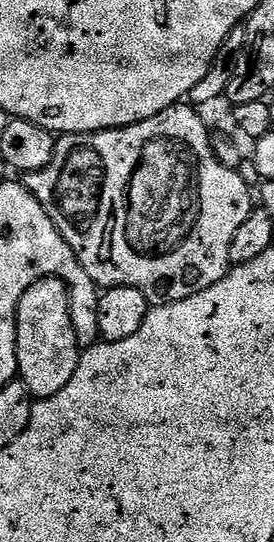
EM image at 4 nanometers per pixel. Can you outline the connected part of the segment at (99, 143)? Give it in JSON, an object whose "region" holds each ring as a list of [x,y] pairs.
{"region":[[[182,102],[163,110],[155,118],[147,118],[138,124],[132,124],[126,128],[112,128],[106,132],[82,132],[80,134],[65,134],[60,137],[55,146],[55,158],[38,172],[30,172],[24,177],[25,189],[39,201],[43,210],[55,222],[59,234],[71,246],[71,250],[79,258],[83,270],[91,274],[91,278],[97,283],[98,289],[118,288],[119,286],[131,286],[139,290],[149,300],[150,305],[170,304],[171,302],[183,302],[183,298],[191,298],[211,286],[215,286],[224,278],[231,265],[231,242],[235,242],[235,234],[239,234],[239,226],[247,222],[247,218],[253,213],[255,196],[251,193],[251,186],[235,168],[223,166],[219,158],[215,156],[211,131],[204,124],[203,119],[197,113],[196,107]]]}

